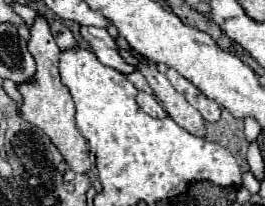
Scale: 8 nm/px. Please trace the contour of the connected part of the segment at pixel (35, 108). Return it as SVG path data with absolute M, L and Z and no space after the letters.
M39 16L35 24L31 26L29 52L33 54L37 62L37 74L35 74L35 82L19 86L19 92L23 94L23 104L19 112L27 122L31 122L33 126L39 126L51 138L51 142L59 148L59 152L63 154L65 162L69 164L73 172L89 172L93 164L91 154L89 154L89 144L75 126L75 104L73 104L73 98L67 86L61 82L61 76L59 76L59 52L61 50L55 44L55 38L43 16Z

